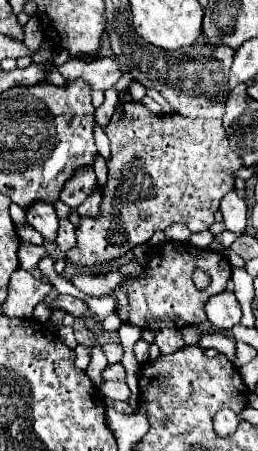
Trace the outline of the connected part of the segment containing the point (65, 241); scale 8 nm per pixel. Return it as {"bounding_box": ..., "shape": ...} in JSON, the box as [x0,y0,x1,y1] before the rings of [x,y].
{"bounding_box":[55,219,75,251],"shape":[[[61,219],[59,221],[55,243],[59,245],[61,251],[69,251],[75,245],[75,225],[69,219]]]}

